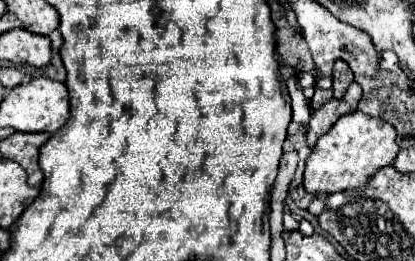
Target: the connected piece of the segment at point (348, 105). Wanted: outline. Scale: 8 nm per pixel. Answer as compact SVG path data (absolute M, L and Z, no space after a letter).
M355 81L349 85L347 93L341 99L331 99L329 103L321 105L319 109L315 109L311 113L311 121L309 121L309 131L307 131L307 143L309 147L313 147L317 143L317 137L321 137L323 133L327 133L331 129L331 125L347 113L357 111L357 103L361 99L361 85L357 85Z

